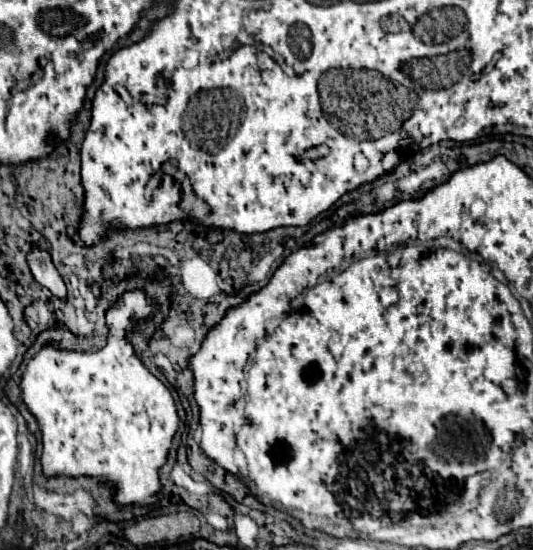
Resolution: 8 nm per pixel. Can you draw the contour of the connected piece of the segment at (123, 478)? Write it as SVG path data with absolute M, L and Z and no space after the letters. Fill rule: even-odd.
M140 290L126 292L106 314L110 336L108 336L108 344L102 350L98 350L98 352L68 352L68 350L56 350L52 346L46 346L46 348L40 350L40 354L36 354L30 360L30 364L26 366L26 372L22 376L22 384L20 384L22 386L24 402L30 408L30 412L36 416L36 420L40 424L40 430L42 430L42 440L44 440L42 468L44 468L44 472L48 476L52 476L52 474L66 474L66 476L96 476L100 480L114 480L118 484L116 486L116 502L118 504L154 504L154 502L160 500L162 484L158 480L158 470L166 462L172 438L174 438L174 434L178 430L178 414L176 414L176 404L174 404L174 398L172 398L170 390L156 376L152 376L148 372L148 368L142 364L142 360L136 356L132 344L126 342L126 334L132 330L132 320L150 318L150 316L154 316L154 312L156 312L156 308L148 304L144 292L140 292Z

